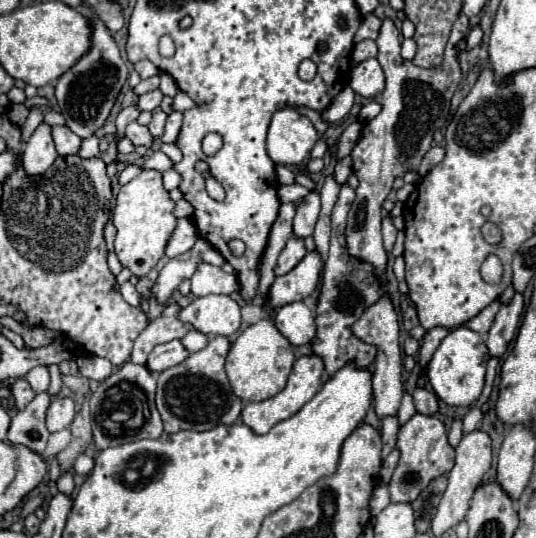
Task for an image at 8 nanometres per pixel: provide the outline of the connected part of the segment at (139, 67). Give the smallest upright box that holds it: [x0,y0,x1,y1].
[134,60,160,80]

